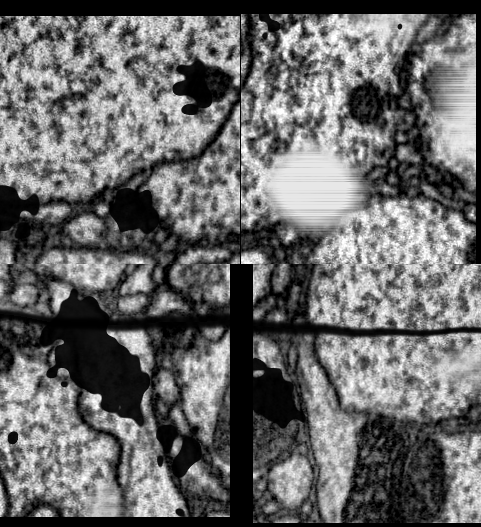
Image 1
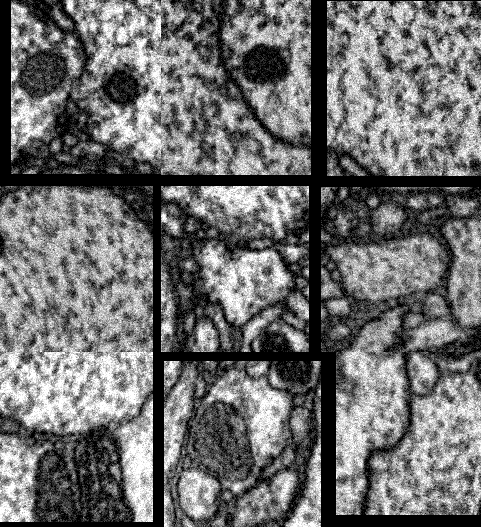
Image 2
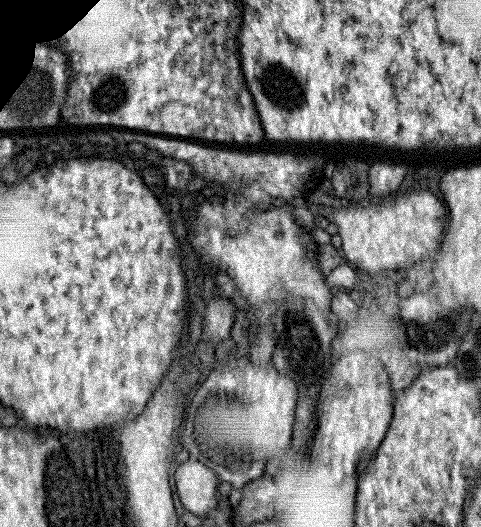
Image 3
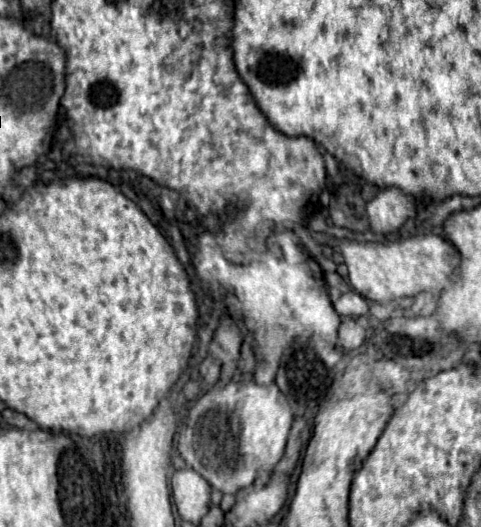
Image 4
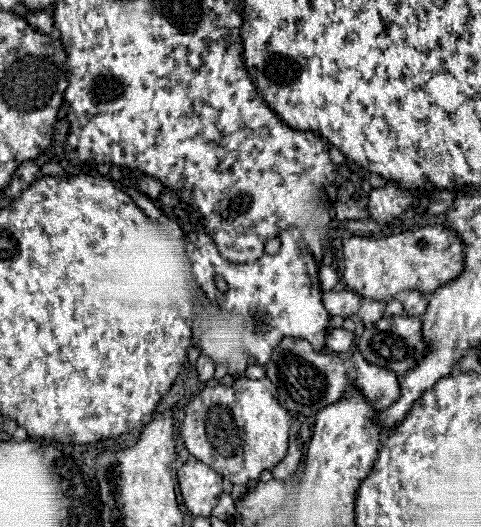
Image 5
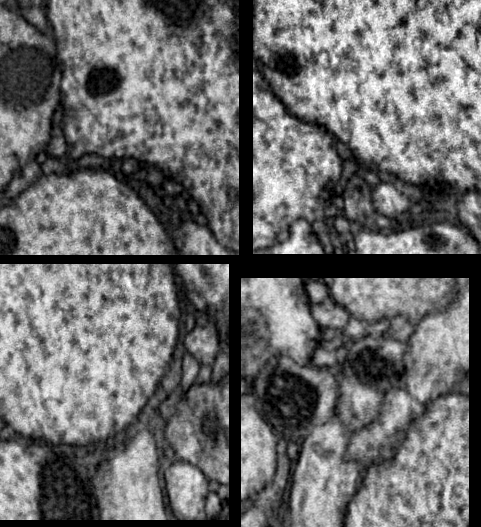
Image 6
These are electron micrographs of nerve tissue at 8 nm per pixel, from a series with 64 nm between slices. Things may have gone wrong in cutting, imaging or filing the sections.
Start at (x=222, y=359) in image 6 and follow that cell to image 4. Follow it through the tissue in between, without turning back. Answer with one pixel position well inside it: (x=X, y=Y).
(x=247, y=363)

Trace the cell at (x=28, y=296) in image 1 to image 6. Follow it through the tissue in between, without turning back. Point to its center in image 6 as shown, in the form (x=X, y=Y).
(x=398, y=328)

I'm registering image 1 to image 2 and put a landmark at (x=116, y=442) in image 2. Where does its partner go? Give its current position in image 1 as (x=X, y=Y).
(x=364, y=436)

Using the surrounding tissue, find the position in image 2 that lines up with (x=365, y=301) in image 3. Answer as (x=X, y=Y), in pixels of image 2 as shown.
(x=362, y=330)

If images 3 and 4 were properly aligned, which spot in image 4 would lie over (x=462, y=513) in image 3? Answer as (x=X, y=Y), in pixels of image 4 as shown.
(x=460, y=495)

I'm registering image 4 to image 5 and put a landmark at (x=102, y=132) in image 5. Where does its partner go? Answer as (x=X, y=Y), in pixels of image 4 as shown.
(x=100, y=138)

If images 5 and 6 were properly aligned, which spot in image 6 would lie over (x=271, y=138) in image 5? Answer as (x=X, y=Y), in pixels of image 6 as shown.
(x=278, y=130)

